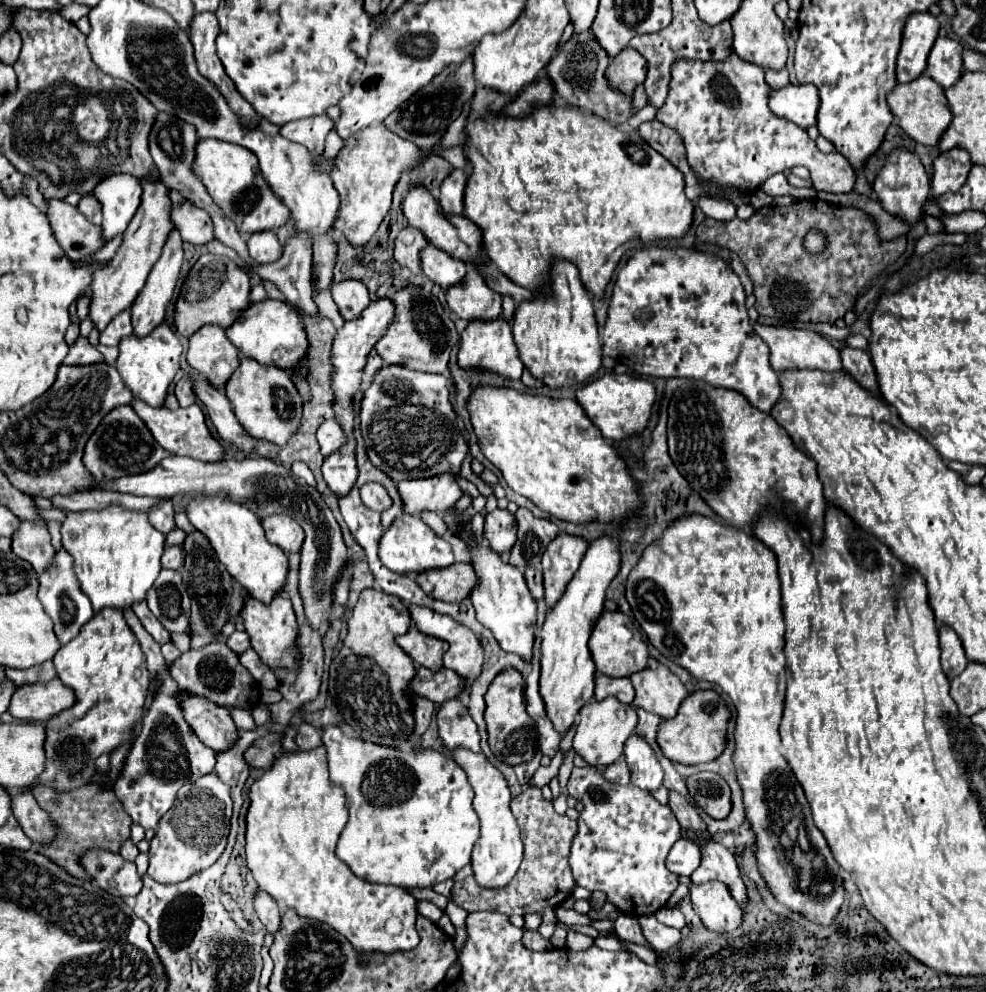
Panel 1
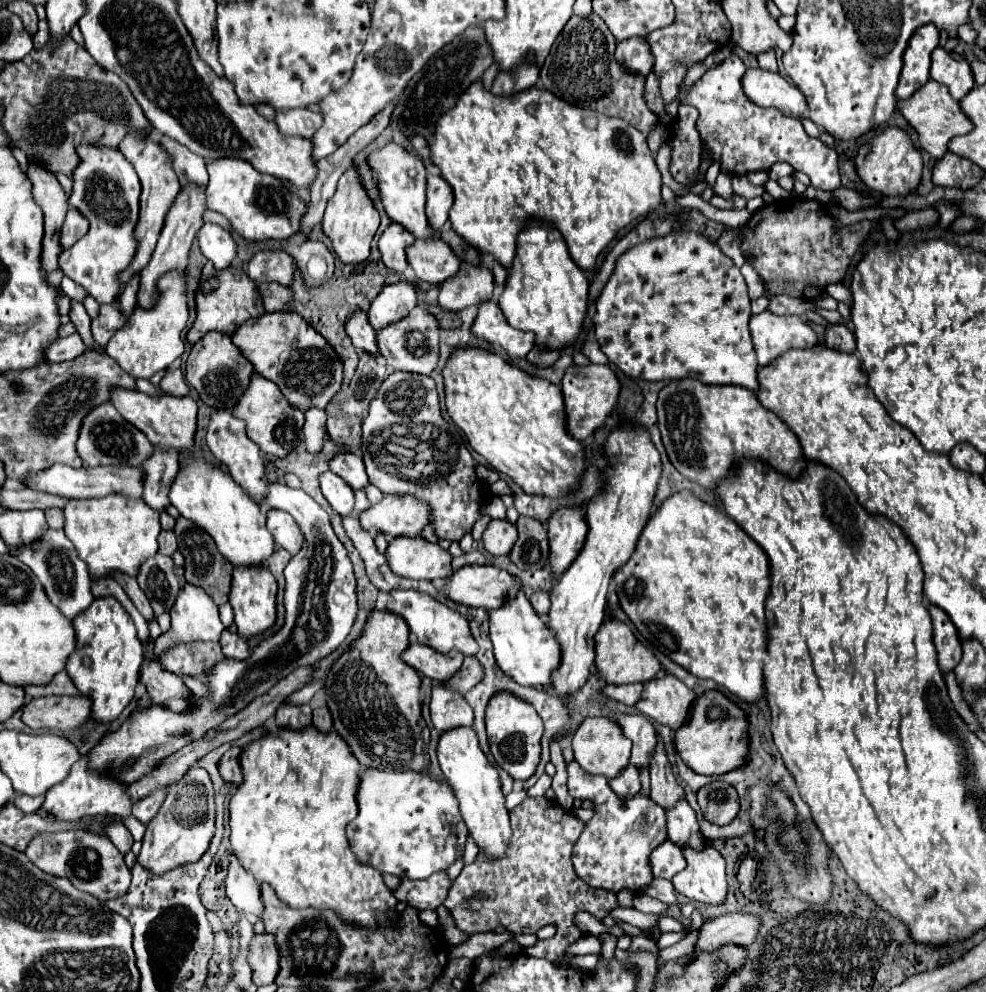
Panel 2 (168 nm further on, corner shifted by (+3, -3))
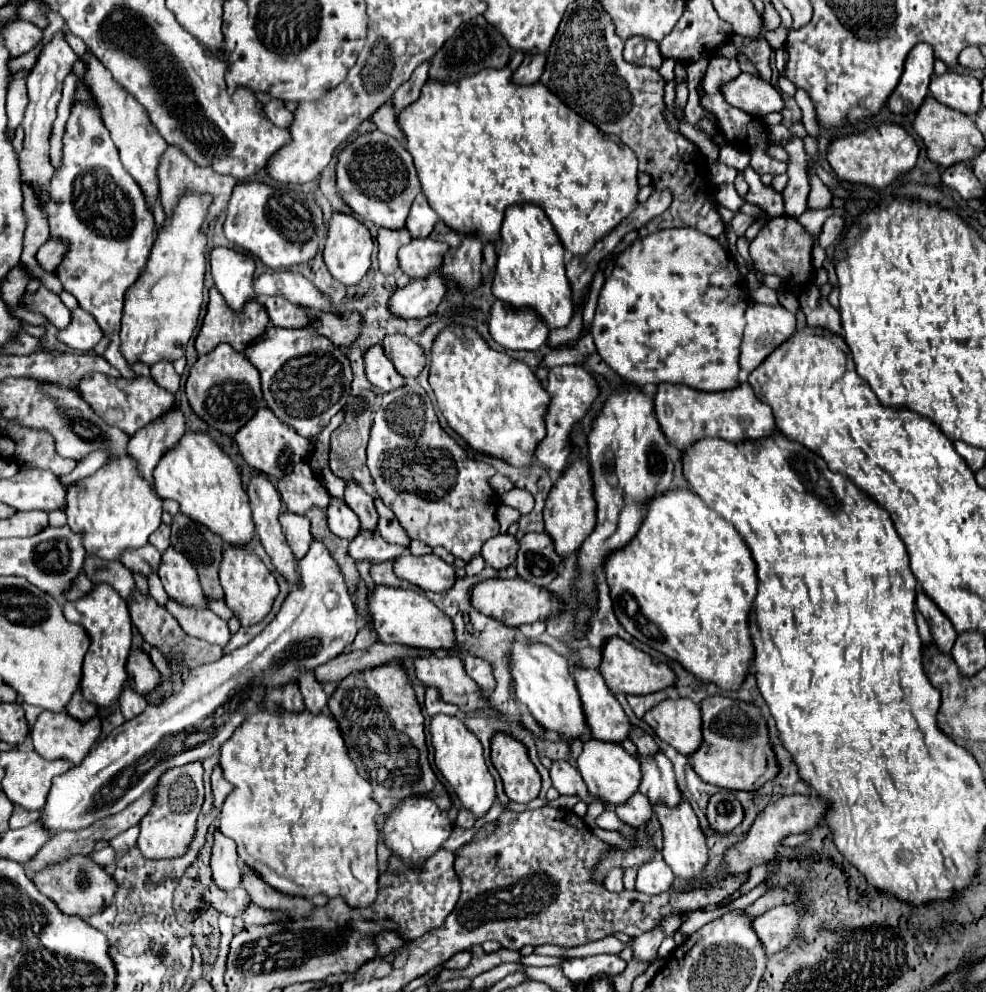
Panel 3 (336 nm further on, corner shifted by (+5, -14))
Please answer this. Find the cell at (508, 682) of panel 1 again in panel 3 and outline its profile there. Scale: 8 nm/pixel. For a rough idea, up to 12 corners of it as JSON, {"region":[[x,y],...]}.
{"region":[[510,733],[492,735],[492,765],[516,803],[538,797],[540,773]]}

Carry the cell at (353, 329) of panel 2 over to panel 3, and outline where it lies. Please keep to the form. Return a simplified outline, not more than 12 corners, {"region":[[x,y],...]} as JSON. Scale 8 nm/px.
{"region":[[380,345],[364,353],[368,381],[386,391],[406,381]]}

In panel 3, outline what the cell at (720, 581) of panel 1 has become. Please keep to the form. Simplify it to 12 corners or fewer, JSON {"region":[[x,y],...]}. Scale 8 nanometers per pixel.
{"region":[[690,489],[604,571],[620,625],[702,683],[754,657],[756,563]]}

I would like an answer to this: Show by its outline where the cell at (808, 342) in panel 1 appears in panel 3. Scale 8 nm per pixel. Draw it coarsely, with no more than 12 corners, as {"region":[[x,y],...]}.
{"region":[[750,305],[740,347],[742,377],[796,333],[782,305]]}

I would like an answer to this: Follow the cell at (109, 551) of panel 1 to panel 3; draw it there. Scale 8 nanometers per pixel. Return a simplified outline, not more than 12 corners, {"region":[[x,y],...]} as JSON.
{"region":[[126,457],[68,491],[86,553],[118,561],[160,527],[162,499]]}

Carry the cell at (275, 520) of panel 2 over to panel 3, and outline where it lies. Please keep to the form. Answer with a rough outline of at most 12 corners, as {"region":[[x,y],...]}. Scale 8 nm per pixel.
{"region":[[280,513],[278,517],[288,547],[302,559],[312,539],[304,515]]}

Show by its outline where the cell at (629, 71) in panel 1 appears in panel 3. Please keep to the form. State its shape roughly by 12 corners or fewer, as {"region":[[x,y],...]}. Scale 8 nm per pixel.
{"region":[[632,37],[624,59],[634,65],[660,69],[662,55],[656,41]]}

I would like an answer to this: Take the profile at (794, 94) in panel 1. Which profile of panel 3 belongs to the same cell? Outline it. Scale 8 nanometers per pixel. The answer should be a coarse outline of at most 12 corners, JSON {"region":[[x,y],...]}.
{"region":[[740,73],[724,99],[754,117],[784,109],[776,87]]}

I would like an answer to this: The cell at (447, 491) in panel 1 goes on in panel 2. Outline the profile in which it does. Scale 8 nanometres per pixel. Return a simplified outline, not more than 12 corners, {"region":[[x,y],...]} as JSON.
{"region":[[386,496],[360,512],[364,530],[420,536],[430,508],[414,496]]}

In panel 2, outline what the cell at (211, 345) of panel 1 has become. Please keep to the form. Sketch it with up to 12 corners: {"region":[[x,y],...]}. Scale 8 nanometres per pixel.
{"region":[[222,332],[192,346],[186,380],[206,406],[232,410],[254,366]]}

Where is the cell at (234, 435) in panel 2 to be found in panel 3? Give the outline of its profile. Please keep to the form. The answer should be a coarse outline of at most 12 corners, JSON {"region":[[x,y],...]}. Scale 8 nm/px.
{"region":[[266,475],[246,487],[256,533],[276,569],[296,581],[278,523],[280,493]]}

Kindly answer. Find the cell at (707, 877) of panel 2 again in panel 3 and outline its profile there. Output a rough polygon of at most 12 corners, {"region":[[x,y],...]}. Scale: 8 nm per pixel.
{"region":[[690,803],[658,805],[664,861],[688,883],[708,863],[706,837]]}

